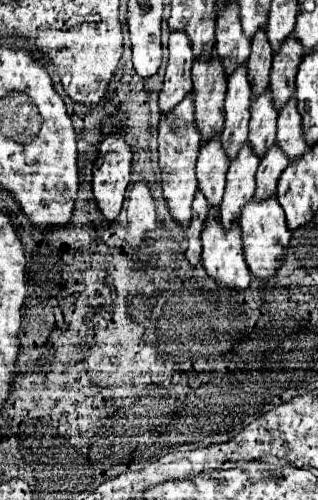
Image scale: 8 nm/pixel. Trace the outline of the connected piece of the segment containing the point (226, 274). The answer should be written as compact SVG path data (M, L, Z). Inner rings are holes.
M209 208L209 218L205 220L205 230L203 230L203 268L207 270L209 278L213 278L217 282L217 286L221 288L229 288L229 290L247 290L251 284L251 274L249 268L245 266L245 258L243 258L243 242L241 242L241 228L237 224L231 226L231 230L223 230L223 226L219 226L219 220L215 220L219 212Z

